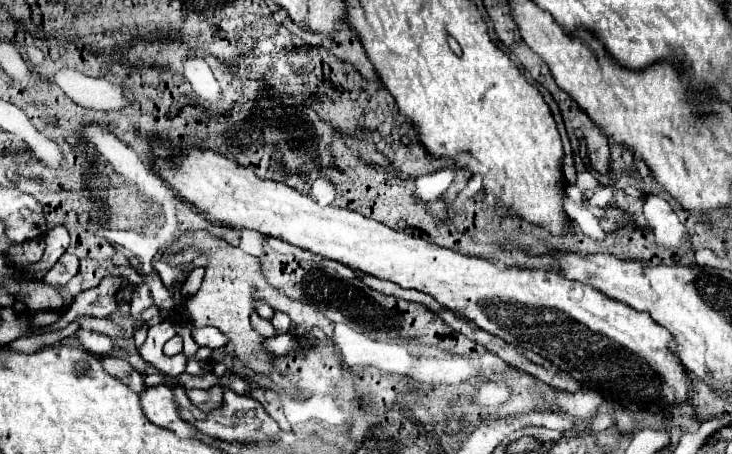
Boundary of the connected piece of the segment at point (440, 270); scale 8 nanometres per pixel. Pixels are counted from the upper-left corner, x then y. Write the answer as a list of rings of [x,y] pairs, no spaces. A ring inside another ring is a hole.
[[[155,149],[155,169],[159,175],[169,181],[171,189],[177,191],[187,203],[195,205],[195,209],[205,215],[213,223],[231,225],[231,227],[247,227],[259,231],[263,235],[277,237],[295,247],[321,255],[325,259],[343,263],[351,269],[363,271],[367,275],[393,281],[403,289],[417,289],[433,295],[439,303],[449,309],[461,311],[477,327],[483,331],[501,337],[507,343],[529,349],[559,369],[567,371],[581,385],[599,391],[605,399],[623,405],[629,411],[645,411],[645,413],[663,413],[671,411],[679,403],[689,403],[691,395],[691,379],[687,369],[683,367],[679,355],[669,347],[673,337],[667,329],[661,329],[651,317],[631,309],[625,303],[617,303],[615,299],[605,297],[597,289],[581,283],[565,279],[553,271],[533,271],[533,269],[499,269],[495,263],[489,263],[479,257],[467,257],[457,251],[427,243],[423,239],[411,237],[401,231],[393,231],[387,225],[367,219],[355,211],[339,209],[339,207],[321,207],[311,197],[301,195],[285,183],[259,179],[251,169],[241,167],[215,151],[203,149],[187,149],[183,153],[173,153],[169,149]]]

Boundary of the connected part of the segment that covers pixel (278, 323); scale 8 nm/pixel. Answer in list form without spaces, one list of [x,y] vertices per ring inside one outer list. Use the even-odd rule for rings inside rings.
[[[275,311],[275,317],[273,317],[273,327],[279,331],[279,333],[289,333],[291,331],[291,319],[289,319],[289,315],[285,315],[285,313],[281,313],[281,311]]]

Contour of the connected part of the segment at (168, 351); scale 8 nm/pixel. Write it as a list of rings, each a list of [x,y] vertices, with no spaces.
[[[179,335],[171,337],[171,339],[165,343],[165,347],[163,347],[163,353],[165,353],[165,355],[177,355],[177,353],[181,353],[181,351],[183,351],[183,339],[181,339]]]

